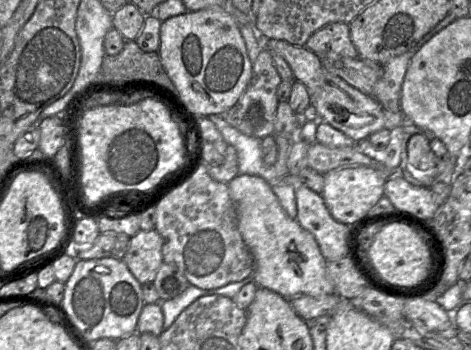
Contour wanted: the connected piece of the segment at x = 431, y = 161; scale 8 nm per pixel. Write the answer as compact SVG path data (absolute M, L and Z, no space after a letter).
M414 134L409 138L407 155L407 168L415 179L422 180L424 177L430 177L434 174L435 177L439 176L437 156L423 135Z

